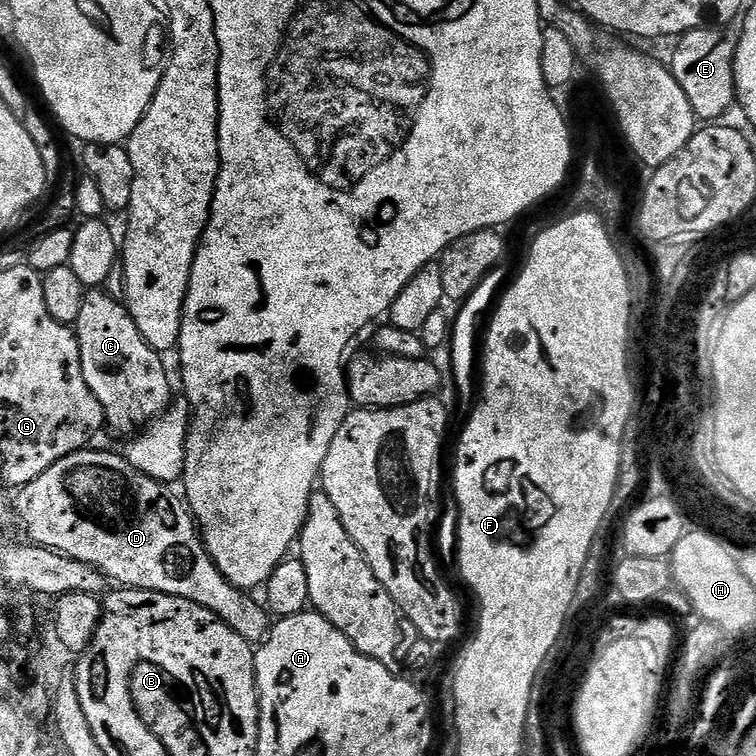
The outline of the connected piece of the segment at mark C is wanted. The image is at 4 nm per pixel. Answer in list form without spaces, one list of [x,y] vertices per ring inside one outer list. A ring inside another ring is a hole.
[[[104,290],[89,291],[82,302],[74,331],[80,343],[86,386],[90,386],[94,398],[98,398],[109,429],[132,434],[163,416],[174,399],[172,384],[164,369],[165,357],[145,342],[121,301],[108,296]]]

